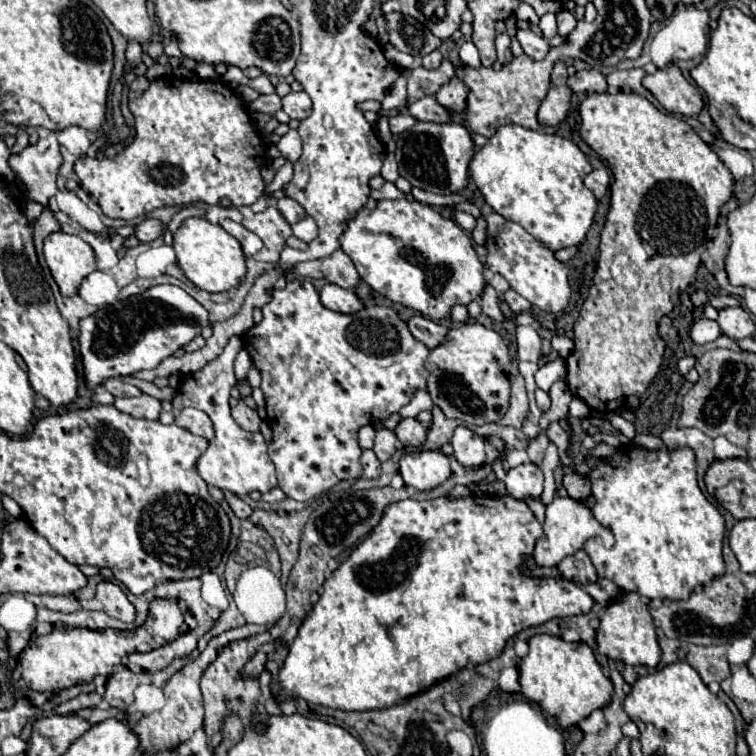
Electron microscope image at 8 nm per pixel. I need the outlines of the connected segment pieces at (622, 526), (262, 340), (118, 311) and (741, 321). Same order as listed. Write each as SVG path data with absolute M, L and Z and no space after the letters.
M633 445L629 447L627 451L617 451L615 455L611 457L605 457L599 461L597 467L591 467L587 479L591 483L591 497L595 499L595 505L591 507L593 511L593 517L605 527L609 529L613 535L615 535L615 545L611 549L605 549L603 543L601 543L601 537L591 537L587 539L587 543L583 545L583 551L587 551L587 555L591 557L595 569L597 569L597 575L599 577L605 577L605 579L611 579L613 583L617 583L623 591L627 593L639 593L647 599L671 599L671 601L679 601L679 599L689 599L689 595L693 593L693 589L697 585L705 585L705 583L711 583L713 579L721 577L725 573L725 563L723 563L723 555L721 555L721 545L723 545L723 533L725 533L725 521L721 517L721 513L717 511L715 505L711 505L707 501L707 497L701 493L699 485L697 485L697 459L695 459L695 451L691 451L691 447L679 447L679 449L645 449L645 447L639 447L639 445Z
M293 279L293 281L287 283L285 289L273 291L271 303L267 303L263 307L263 321L259 325L251 327L249 331L245 331L243 343L245 343L247 353L253 357L253 365L259 369L259 373L263 377L261 391L265 393L265 401L267 401L267 423L273 431L273 441L269 443L269 457L277 467L279 487L283 489L283 493L287 497L297 499L297 501L309 501L309 499L325 493L327 489L331 489L333 485L337 485L343 479L357 479L363 473L363 467L361 467L361 461L359 461L361 447L357 443L357 431L363 425L375 425L375 423L387 419L391 413L397 413L403 405L407 405L417 389L427 389L429 371L425 369L425 359L429 355L429 349L411 335L407 323L391 307L373 305L373 307L363 307L361 311L351 313L351 315L335 313L335 311L321 305L319 293L315 291L315 287L307 279Z
M155 285L141 295L133 295L125 301L117 301L97 313L81 319L81 335L79 335L79 351L83 359L85 379L89 387L101 385L109 377L117 375L133 375L143 369L155 369L163 359L173 355L179 347L185 347L189 341L201 335L203 327L209 327L209 313L203 305L199 305L189 293L185 293L177 285Z
M741 307L721 309L717 323L719 323L721 333L735 339L735 341L745 339L745 337L753 337L753 333L755 333L755 323L753 323L751 315Z

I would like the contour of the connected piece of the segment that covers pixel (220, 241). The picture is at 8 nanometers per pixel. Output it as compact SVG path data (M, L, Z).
M189 217L173 235L173 249L177 253L177 263L185 277L199 289L209 293L223 293L239 287L245 279L245 255L239 241L229 235L221 225L213 225L201 217Z

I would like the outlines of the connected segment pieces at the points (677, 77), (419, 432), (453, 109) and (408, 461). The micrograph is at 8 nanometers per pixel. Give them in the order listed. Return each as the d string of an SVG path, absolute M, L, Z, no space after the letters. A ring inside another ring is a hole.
M677 65L657 69L653 75L643 79L643 87L649 89L667 113L685 117L697 117L703 109L703 95L693 87L679 71Z
M401 419L395 429L395 435L405 447L421 447L427 439L427 429L417 419Z
M453 77L449 83L441 85L441 89L435 93L435 99L441 107L445 107L449 113L463 113L467 109L467 87L459 77Z
M415 451L407 453L399 461L399 473L405 487L417 491L431 491L439 487L451 475L449 457L441 451Z

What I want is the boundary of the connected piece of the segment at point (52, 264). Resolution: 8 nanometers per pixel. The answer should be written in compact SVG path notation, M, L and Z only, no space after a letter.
M63 231L51 233L45 239L43 255L63 297L75 295L81 281L97 269L91 245L77 235L67 235Z

